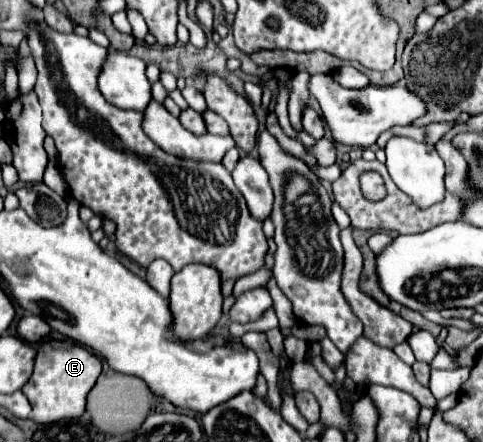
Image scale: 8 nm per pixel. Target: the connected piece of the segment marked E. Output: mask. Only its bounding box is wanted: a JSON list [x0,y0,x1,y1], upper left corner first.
[21,339,103,423]

